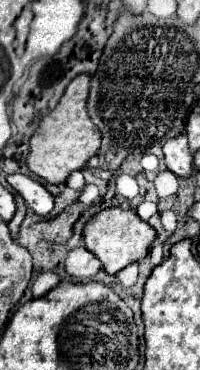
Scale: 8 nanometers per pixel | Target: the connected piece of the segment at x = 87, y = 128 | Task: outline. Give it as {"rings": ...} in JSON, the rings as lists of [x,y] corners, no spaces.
{"rings":[[[90,75],[74,77],[68,83],[58,105],[48,115],[42,117],[36,133],[30,139],[30,153],[26,165],[34,175],[52,185],[62,185],[72,171],[84,169],[88,159],[100,153],[100,141],[102,141],[100,131],[86,113],[88,91],[90,91]]]}

